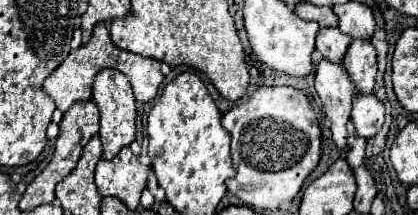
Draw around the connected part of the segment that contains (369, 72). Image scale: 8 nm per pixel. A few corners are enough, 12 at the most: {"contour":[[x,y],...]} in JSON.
{"contour":[[369,40],[351,42],[343,68],[357,92],[373,94],[375,48]]}

